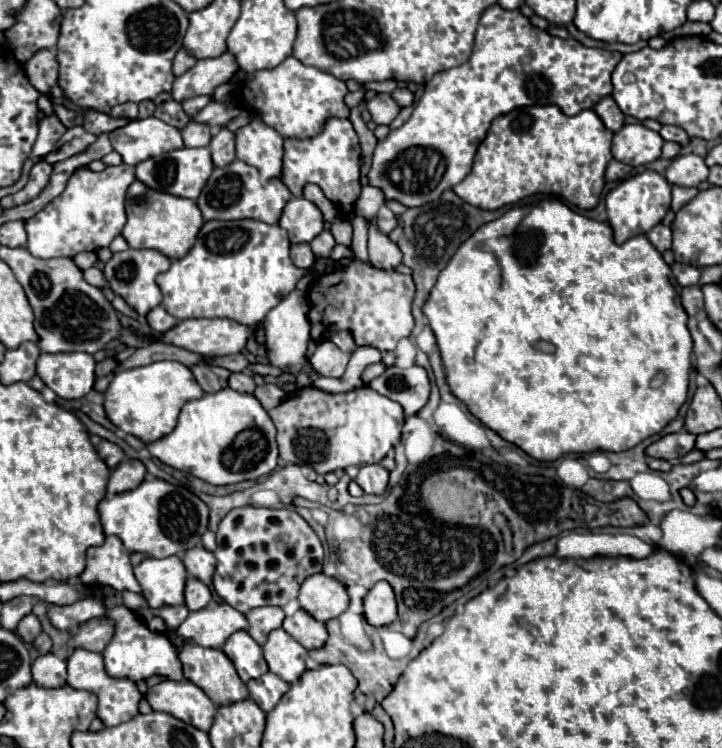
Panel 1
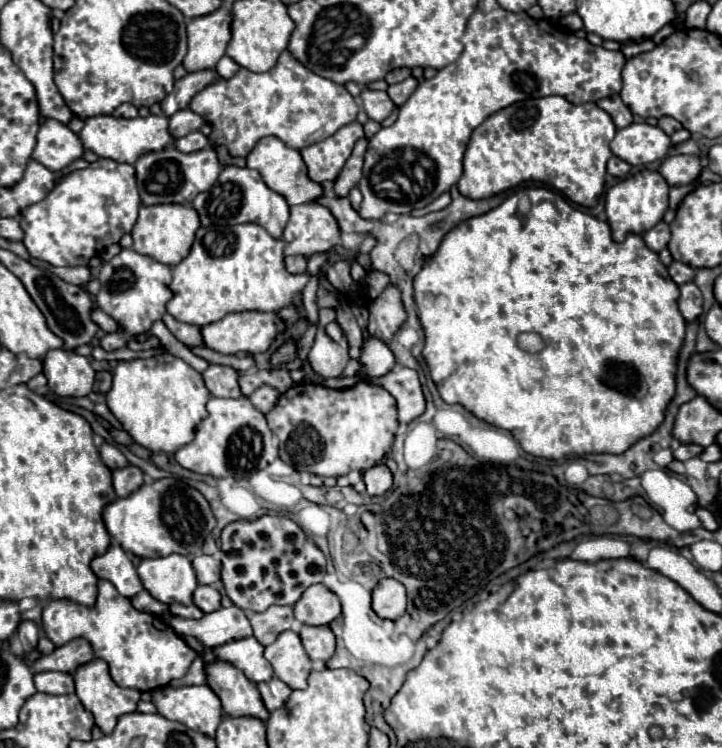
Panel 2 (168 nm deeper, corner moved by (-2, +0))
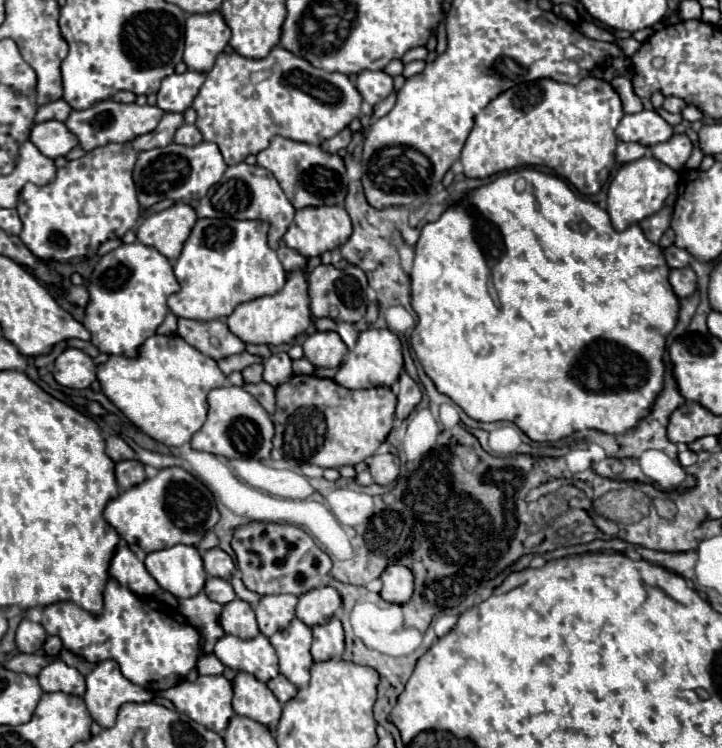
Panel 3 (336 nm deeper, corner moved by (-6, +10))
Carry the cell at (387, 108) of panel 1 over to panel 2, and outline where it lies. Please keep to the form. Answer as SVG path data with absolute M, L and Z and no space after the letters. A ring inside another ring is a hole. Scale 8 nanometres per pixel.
M364 88L360 98L362 98L364 112L368 114L368 118L372 118L376 122L386 120L394 110L394 102L388 98L386 92L374 92L374 90Z

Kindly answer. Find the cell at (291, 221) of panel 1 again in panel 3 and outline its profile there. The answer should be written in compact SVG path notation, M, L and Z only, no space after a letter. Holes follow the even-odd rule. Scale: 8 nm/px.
M302 208L284 234L288 248L304 258L340 248L352 236L352 224L346 208Z

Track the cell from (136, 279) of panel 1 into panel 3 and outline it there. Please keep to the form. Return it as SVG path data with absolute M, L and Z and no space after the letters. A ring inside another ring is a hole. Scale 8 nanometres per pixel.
M140 242L134 244L122 244L120 248L108 252L98 260L98 264L92 270L92 276L88 278L88 294L90 300L84 308L84 320L82 324L86 330L92 334L90 342L102 352L102 354L116 354L116 356L126 356L126 358L136 358L140 352L140 346L144 344L146 338L156 334L156 328L162 324L168 306L166 300L170 294L178 292L180 284L172 272L172 264L168 262L166 256L162 256L156 248L144 246Z

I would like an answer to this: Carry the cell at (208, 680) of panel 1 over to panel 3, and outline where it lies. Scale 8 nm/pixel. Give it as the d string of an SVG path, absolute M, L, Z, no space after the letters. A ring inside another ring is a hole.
M238 672L234 678L232 706L236 714L264 724L270 732L276 730L282 716L282 704L270 688L246 672Z

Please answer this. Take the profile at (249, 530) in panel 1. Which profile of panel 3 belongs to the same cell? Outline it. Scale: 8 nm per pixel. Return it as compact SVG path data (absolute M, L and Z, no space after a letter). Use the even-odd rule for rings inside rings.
M248 522L234 532L232 548L242 572L242 582L252 592L264 594L294 594L302 596L312 588L322 586L322 578L330 572L332 562L316 542L298 526L272 524L272 522Z

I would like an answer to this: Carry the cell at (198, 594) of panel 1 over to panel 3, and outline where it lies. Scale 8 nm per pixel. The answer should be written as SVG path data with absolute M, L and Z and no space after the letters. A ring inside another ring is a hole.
M208 578L206 586L204 586L204 592L210 600L214 600L218 604L228 604L236 598L236 594L232 590L232 584L228 580L222 580L222 578Z

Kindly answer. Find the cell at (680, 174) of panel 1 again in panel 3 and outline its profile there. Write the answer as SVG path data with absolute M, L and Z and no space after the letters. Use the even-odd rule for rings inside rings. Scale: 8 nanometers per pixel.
M674 134L670 140L650 146L652 156L656 160L662 160L666 166L670 166L674 170L678 170L680 166L686 164L686 160L692 154L692 148L694 146L686 134Z

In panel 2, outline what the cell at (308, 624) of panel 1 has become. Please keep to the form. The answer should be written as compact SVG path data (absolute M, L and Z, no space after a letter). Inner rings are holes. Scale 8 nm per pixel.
M300 626L300 638L302 644L312 660L328 660L334 654L334 634L328 626Z

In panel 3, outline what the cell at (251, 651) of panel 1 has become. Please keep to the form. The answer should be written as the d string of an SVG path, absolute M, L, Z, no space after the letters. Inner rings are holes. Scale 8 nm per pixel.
M226 634L216 642L214 654L230 670L248 672L260 682L268 682L280 674L276 652L262 634L254 640L242 640Z

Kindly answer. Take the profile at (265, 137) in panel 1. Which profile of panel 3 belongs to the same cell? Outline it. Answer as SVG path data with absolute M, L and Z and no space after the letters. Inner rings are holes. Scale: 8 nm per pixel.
M276 136L270 146L258 154L258 166L266 168L276 176L286 192L290 204L298 208L320 208L320 206L342 206L348 194L348 176L344 158L338 154L328 154L318 144L304 144Z

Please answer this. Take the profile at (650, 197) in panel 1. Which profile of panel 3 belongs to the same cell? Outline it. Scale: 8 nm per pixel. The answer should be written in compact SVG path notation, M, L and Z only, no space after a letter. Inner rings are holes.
M640 158L630 164L624 164L618 174L612 178L608 188L608 214L612 220L612 226L616 230L624 230L630 224L636 224L644 220L646 216L652 216L664 206L664 200L668 194L672 194L678 186L678 174L662 164L656 158Z

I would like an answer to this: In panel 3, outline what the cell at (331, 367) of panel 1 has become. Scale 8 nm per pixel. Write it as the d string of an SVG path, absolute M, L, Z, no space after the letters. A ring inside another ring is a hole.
M314 332L312 336L306 338L302 348L304 356L314 366L326 366L326 368L340 366L344 354L348 352L346 344L336 332Z

